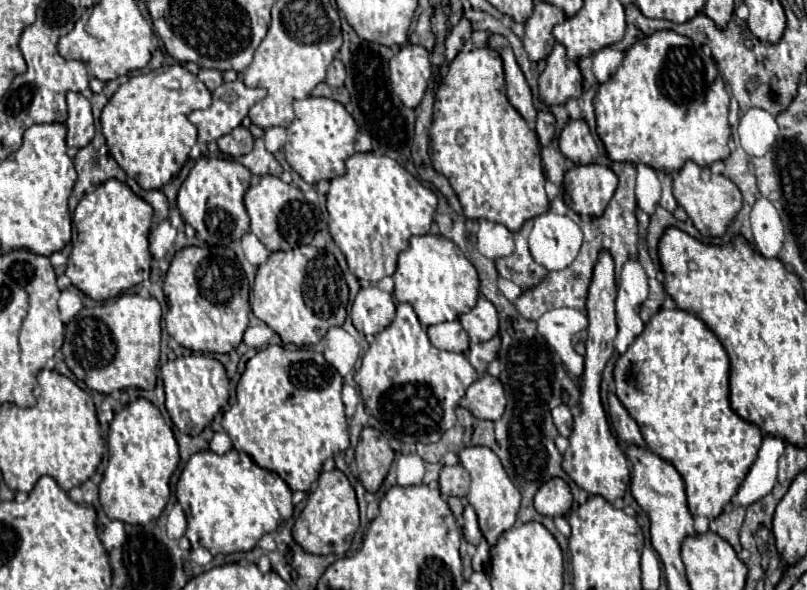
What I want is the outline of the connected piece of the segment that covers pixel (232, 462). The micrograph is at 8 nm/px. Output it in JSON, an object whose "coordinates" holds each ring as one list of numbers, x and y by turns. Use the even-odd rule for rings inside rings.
{"coordinates":[[210,450,192,454,176,484,176,498,188,520,186,538,194,550,206,548,214,556,252,550,262,534,274,532,292,516,292,493,276,472,256,466,246,454,242,460,236,450,222,456]]}

